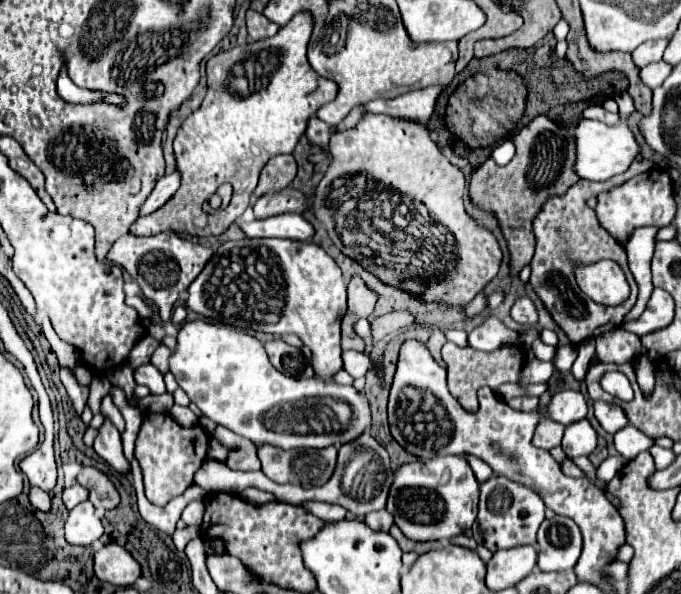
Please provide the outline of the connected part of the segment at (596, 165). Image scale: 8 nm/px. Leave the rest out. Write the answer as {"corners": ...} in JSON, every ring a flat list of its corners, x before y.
{"corners":[[628,92,619,93,614,96,619,106,620,123,617,125,605,125,601,121,581,119,575,127,575,139,577,139,577,165,575,171,581,179,589,181,607,181,619,173,625,173,629,165,635,161,635,157,641,153,641,145,637,143,633,131,627,125,627,119,631,113,635,113,635,103]]}

